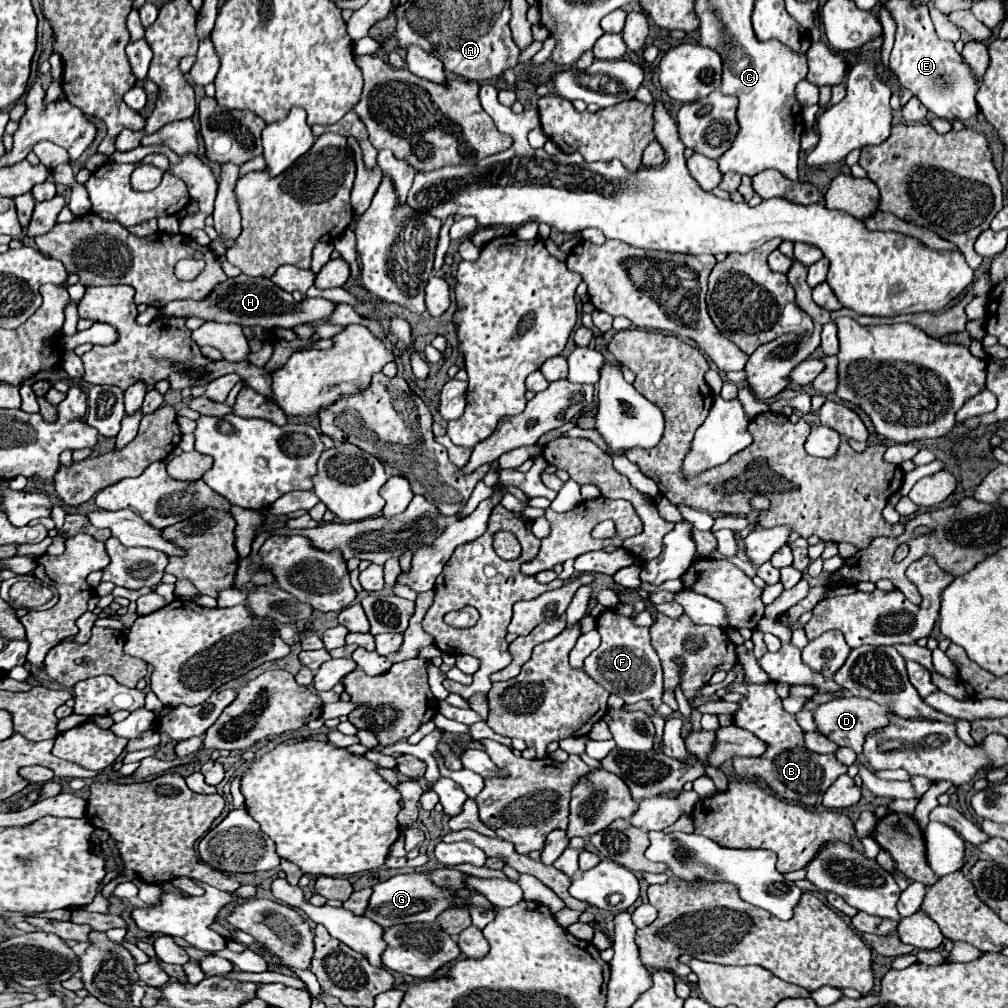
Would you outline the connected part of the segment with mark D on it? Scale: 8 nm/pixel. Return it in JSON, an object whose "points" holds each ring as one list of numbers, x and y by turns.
{"points":[[866,698,830,700,826,704,820,704,814,712,814,720,820,728,820,734,826,734,826,738,836,742,838,746,850,746,856,754,862,752,862,744,864,744,868,732,888,726,890,716,892,716,892,710,888,706,874,704,872,700,866,700]]}

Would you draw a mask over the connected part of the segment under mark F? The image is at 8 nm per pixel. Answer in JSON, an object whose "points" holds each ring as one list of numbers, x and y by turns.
{"points":[[610,608,598,616,598,632,602,636,602,644,584,660,584,670,596,682,604,684,604,688,622,696,626,704,650,700,660,716,670,716,672,710,662,702,662,664,656,650,650,644,648,628,634,626,632,618,620,616,616,610]]}

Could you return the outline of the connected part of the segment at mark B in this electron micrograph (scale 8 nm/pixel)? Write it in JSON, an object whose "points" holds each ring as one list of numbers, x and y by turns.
{"points":[[736,664,732,668,736,674,734,682,728,684,728,692,738,692,744,698,738,702,738,710,734,712,734,724,750,730,756,734,762,742,766,742,766,752,758,758,732,758,734,770,742,778,760,778,764,780,776,796,788,802,796,802,802,806,814,806,816,800,828,790,828,786,840,776,848,772,848,766,838,762,834,754,818,754,804,746,804,732,798,726,794,714,788,714,782,708,782,700,776,694,776,684,748,684,744,682,744,668,742,664]]}

